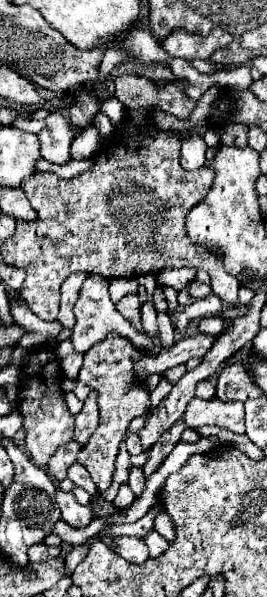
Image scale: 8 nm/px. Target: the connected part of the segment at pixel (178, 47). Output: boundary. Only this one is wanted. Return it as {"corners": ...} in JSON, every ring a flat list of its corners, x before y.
{"corners":[[221,28,211,30,207,36,187,34,187,32,173,32,163,40,163,50,171,56,179,56,185,60,191,58,209,58,219,46,229,46,233,36]]}

